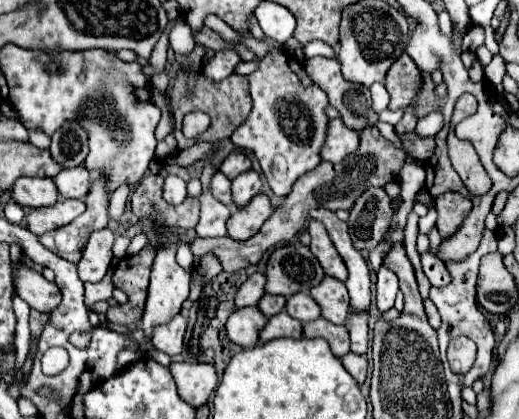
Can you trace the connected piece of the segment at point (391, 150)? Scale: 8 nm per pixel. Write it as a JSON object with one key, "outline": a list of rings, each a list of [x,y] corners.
{"outline":[[[367,126],[361,132],[361,144],[359,150],[355,154],[351,154],[349,158],[345,158],[339,164],[333,162],[321,162],[315,170],[303,174],[291,190],[291,196],[285,198],[285,202],[275,208],[275,212],[271,214],[271,218],[261,226],[261,230],[251,236],[245,242],[237,242],[229,236],[225,238],[195,238],[191,242],[191,250],[197,258],[201,258],[207,252],[213,252],[221,264],[225,272],[237,272],[241,268],[247,268],[251,264],[257,264],[261,260],[261,256],[275,244],[281,242],[291,242],[295,236],[299,236],[305,228],[307,228],[307,220],[309,220],[309,210],[311,206],[323,206],[329,208],[333,212],[337,210],[351,210],[353,202],[369,188],[369,186],[385,186],[387,182],[395,180],[395,176],[399,174],[399,168],[405,162],[405,152],[395,148],[389,140],[385,140],[379,130],[375,126]]]}

